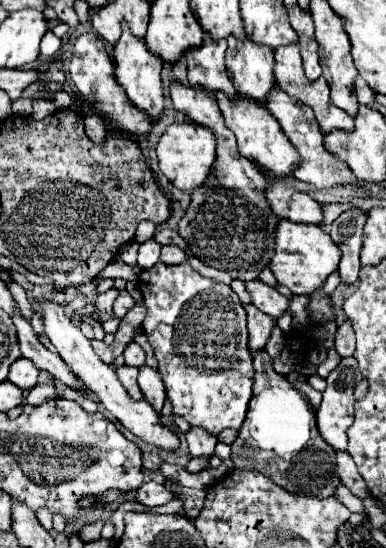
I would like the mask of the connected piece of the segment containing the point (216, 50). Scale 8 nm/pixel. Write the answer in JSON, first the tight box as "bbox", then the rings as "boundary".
{"bbox":[186,36,236,98],"boundary":[[[208,36],[204,38],[204,44],[200,48],[186,52],[188,62],[188,82],[194,88],[204,88],[210,94],[226,94],[228,98],[234,98],[236,90],[230,82],[226,64],[224,64],[224,52],[226,52],[226,40],[212,42]]]}

